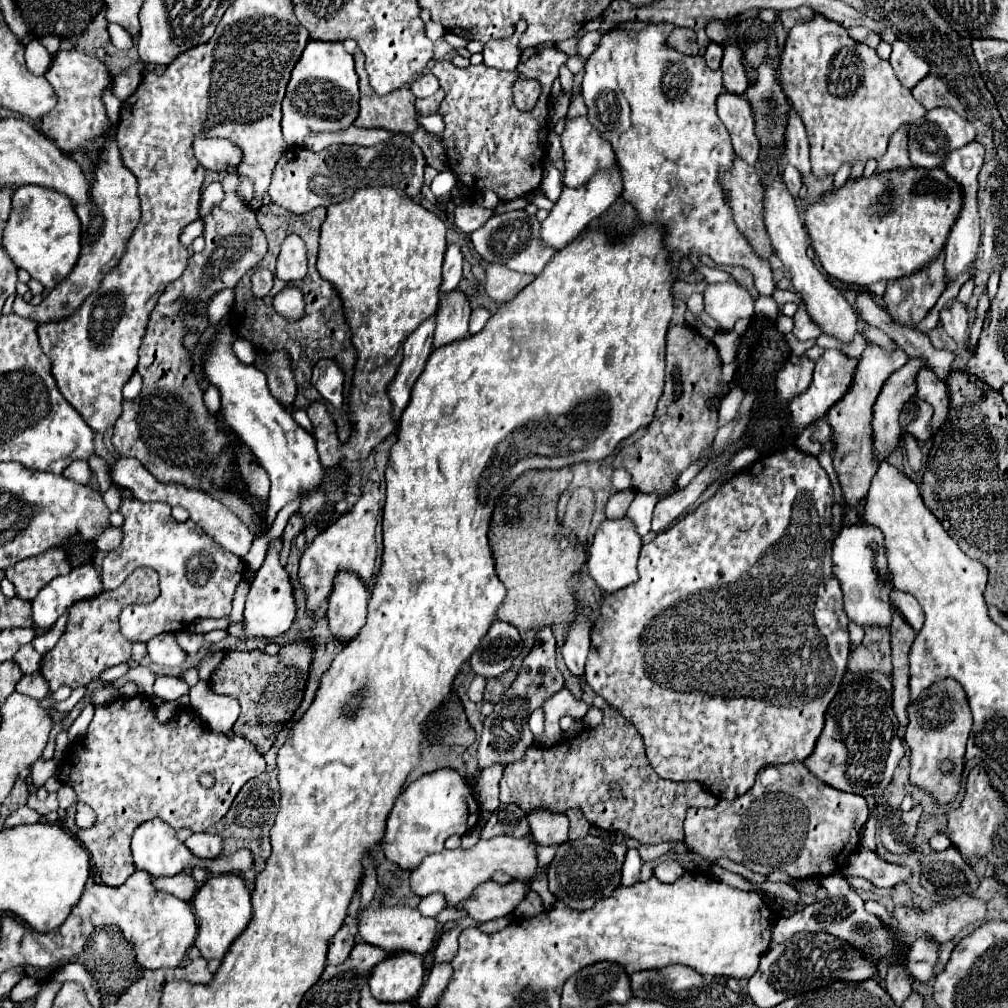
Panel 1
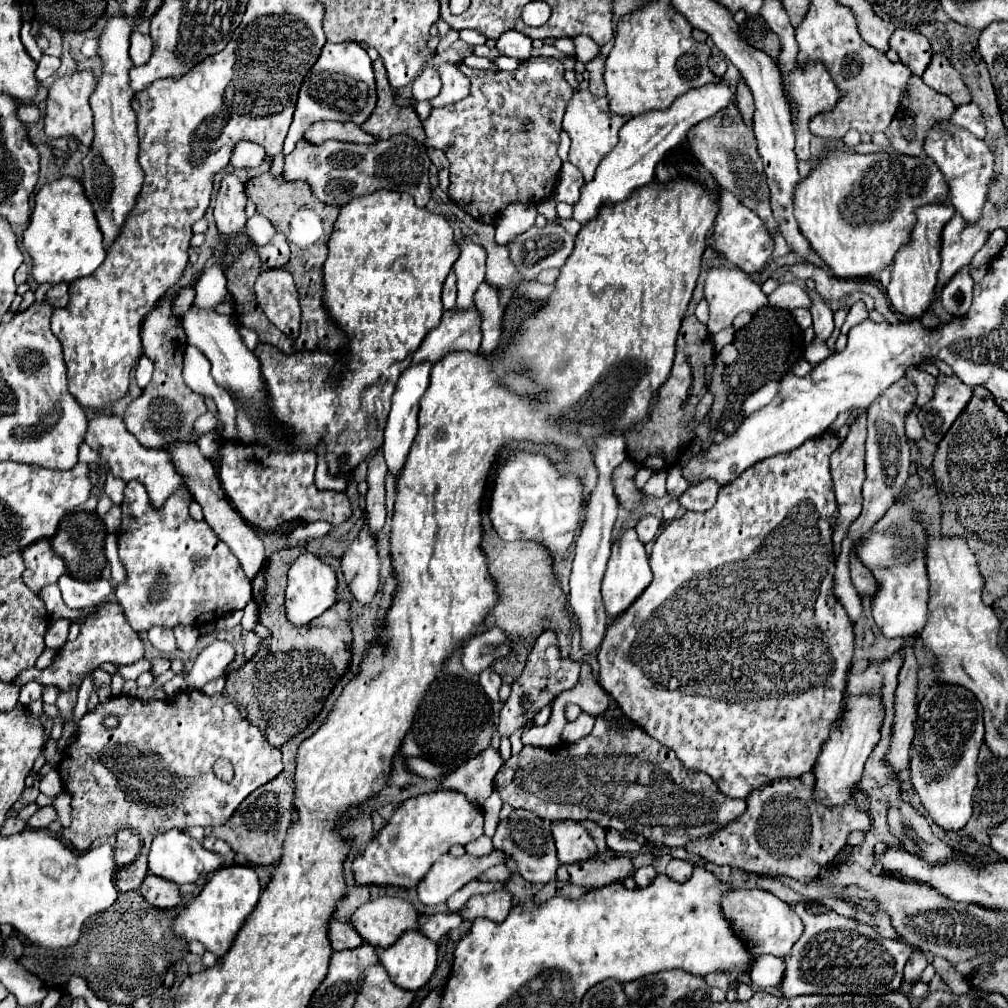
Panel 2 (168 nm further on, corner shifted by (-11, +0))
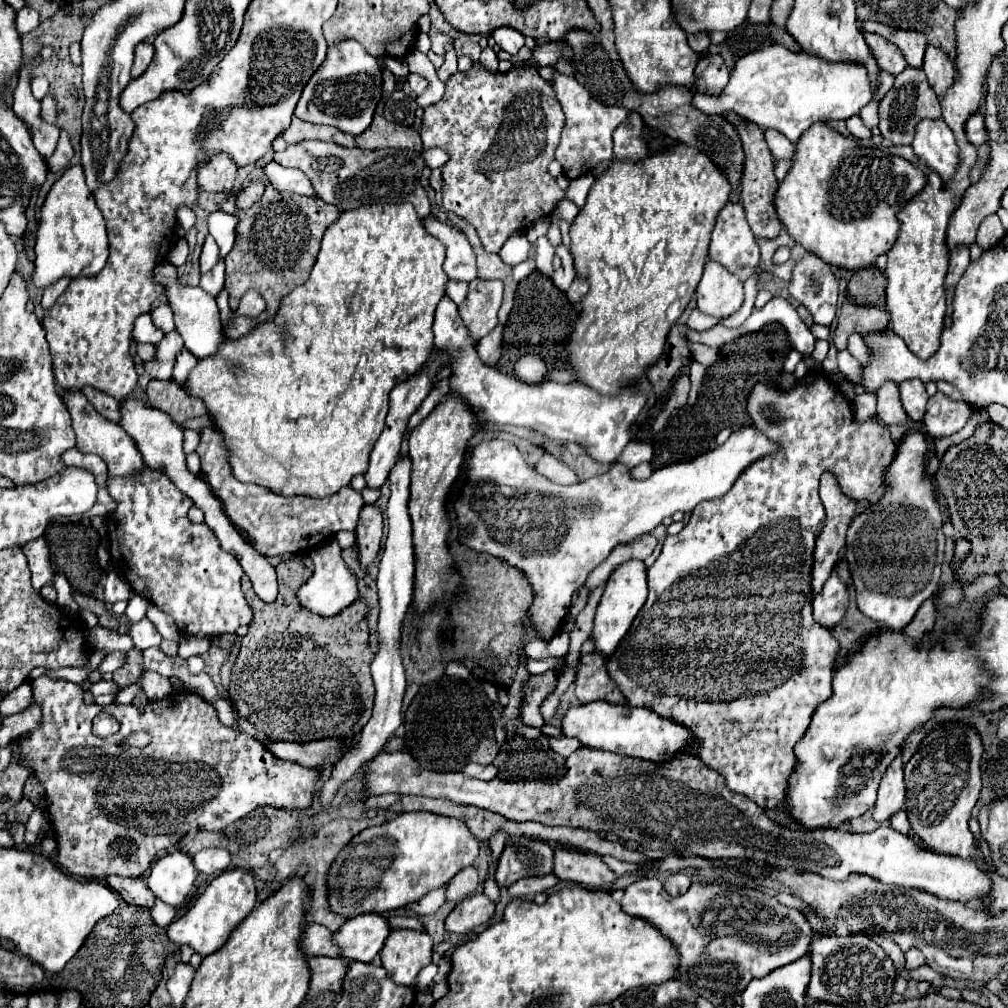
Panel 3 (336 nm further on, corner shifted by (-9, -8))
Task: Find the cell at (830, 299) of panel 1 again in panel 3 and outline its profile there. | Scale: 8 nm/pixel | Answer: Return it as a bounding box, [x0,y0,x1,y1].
[764,129,796,161]

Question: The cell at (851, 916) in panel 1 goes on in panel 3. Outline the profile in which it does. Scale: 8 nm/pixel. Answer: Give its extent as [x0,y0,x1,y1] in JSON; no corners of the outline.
[622,877,812,995]

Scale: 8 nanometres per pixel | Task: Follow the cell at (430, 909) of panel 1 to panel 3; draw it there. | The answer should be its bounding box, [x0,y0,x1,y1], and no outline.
[508,873,558,899]

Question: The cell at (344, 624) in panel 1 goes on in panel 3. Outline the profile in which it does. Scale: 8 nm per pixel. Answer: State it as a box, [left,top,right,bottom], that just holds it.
[356,505,382,567]

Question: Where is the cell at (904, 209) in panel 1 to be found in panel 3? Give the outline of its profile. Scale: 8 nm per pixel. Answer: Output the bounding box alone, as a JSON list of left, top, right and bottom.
[776,123,928,269]

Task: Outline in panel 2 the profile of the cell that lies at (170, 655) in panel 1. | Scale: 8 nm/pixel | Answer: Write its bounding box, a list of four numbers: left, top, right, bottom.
[148,625,176,655]

